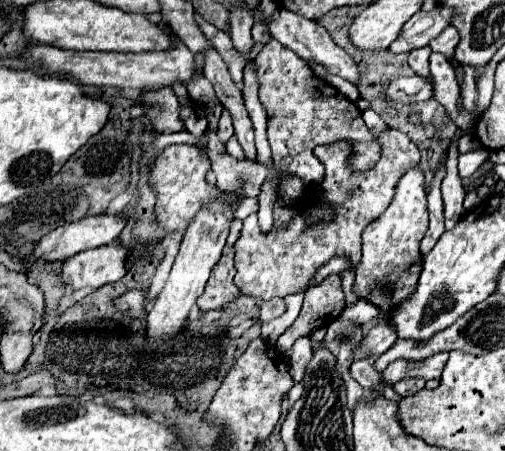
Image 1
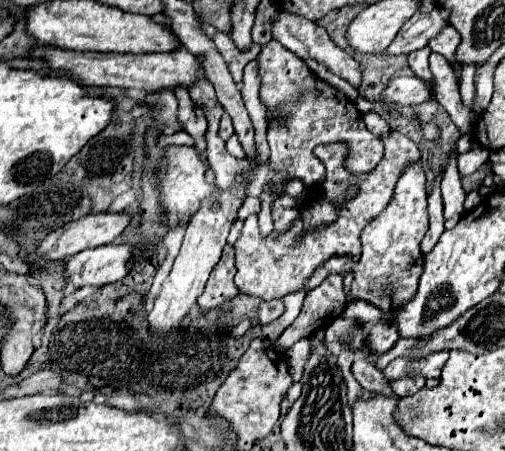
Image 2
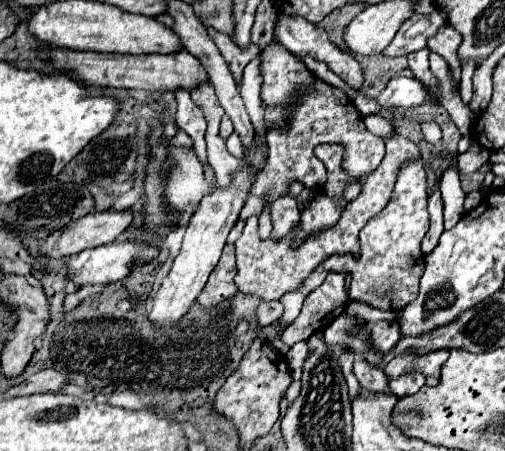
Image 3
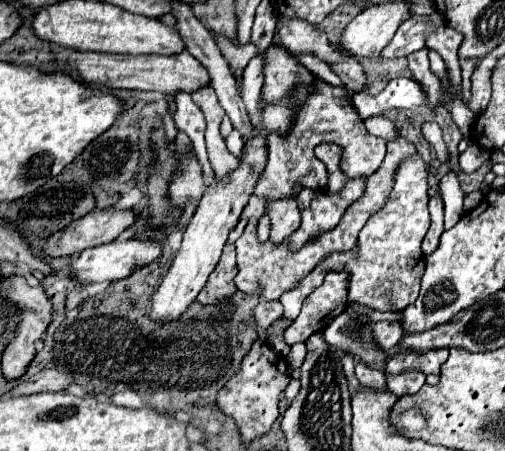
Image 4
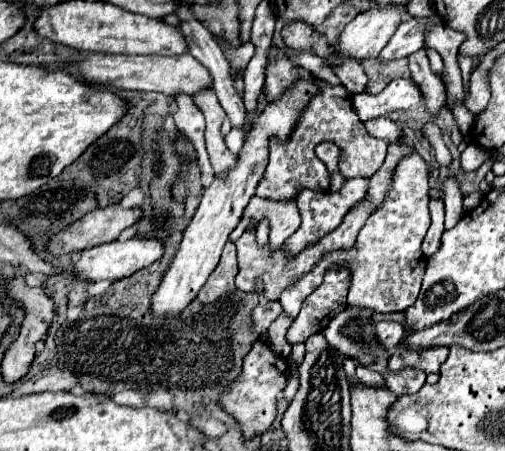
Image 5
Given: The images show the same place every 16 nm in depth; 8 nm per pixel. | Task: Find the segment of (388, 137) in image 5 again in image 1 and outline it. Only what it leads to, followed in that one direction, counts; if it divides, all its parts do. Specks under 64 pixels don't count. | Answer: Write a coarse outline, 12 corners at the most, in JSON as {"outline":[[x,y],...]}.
{"outline":[[374,112],[362,114],[368,130],[382,132],[388,124]]}

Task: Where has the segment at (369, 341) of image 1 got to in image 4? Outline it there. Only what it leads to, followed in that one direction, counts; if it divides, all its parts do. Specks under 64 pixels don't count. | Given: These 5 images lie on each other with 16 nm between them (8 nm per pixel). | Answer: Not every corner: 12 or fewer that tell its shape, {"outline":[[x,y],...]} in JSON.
{"outline":[[398,322],[374,324],[378,344],[392,352],[404,336]]}

